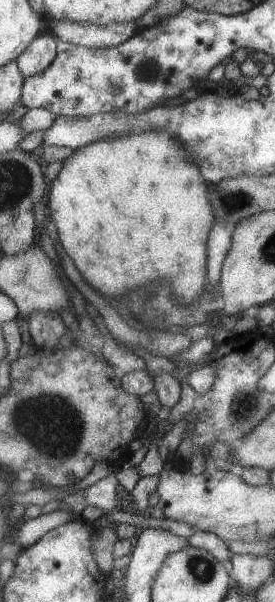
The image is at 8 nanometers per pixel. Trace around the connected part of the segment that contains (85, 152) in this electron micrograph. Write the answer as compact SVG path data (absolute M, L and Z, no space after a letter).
M146 130L143 132L124 134L123 136L107 137L100 141L89 143L78 148L74 154L70 154L63 160L63 166L59 174L50 183L45 205L51 219L55 222L63 249L70 255L78 269L82 271L84 280L92 287L98 287L102 293L112 295L114 299L120 299L126 291L152 285L158 277L170 279L172 285L176 285L176 293L180 293L180 301L186 303L195 300L202 291L206 282L206 244L210 235L211 225L214 220L212 205L209 202L210 195L207 182L204 181L197 163L189 158L185 147L176 138L171 138L165 130Z

